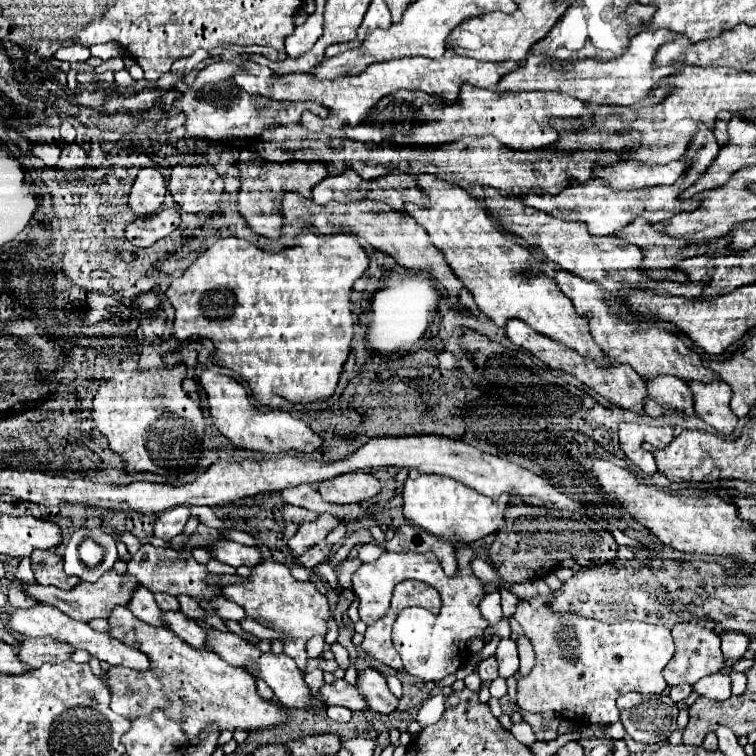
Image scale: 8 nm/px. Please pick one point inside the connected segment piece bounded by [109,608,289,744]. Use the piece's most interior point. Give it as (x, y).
(209, 691)

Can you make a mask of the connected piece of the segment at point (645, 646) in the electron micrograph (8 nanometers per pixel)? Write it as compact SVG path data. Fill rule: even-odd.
M553 596L521 600L515 612L537 652L533 670L517 682L517 704L521 710L553 710L567 720L587 718L591 724L609 726L619 722L615 700L621 694L661 694L667 688L661 672L675 652L667 626L647 622L605 624L571 612L553 612L549 608L551 602Z

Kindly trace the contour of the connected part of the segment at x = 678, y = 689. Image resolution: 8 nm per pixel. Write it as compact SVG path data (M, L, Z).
M688 684L678 685L671 688L669 697L675 702L685 700L692 692L692 687Z

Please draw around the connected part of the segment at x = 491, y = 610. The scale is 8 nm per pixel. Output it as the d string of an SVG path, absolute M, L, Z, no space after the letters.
M491 592L481 600L481 614L485 614L485 620L493 626L501 620L501 598L499 592Z

